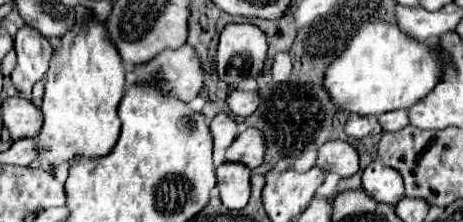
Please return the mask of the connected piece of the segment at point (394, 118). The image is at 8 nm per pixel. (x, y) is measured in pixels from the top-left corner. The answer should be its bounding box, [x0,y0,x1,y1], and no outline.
[378,108,410,132]

